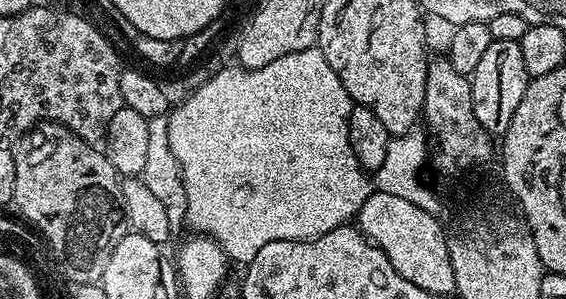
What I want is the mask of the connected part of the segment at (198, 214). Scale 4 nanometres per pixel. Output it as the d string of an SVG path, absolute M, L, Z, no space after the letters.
M319 46L310 48L301 55L292 55L287 59L280 59L271 67L265 67L256 74L244 74L241 71L228 71L218 79L211 79L207 87L196 87L193 95L185 103L171 108L167 116L169 125L169 145L174 157L180 166L181 180L186 191L186 218L187 226L192 226L193 232L212 239L228 254L233 264L247 265L258 257L258 249L270 245L270 241L306 241L317 239L334 229L345 226L349 221L355 220L362 209L366 197L372 194L374 184L371 183L369 172L354 157L354 149L350 145L348 136L348 122L354 106L350 93L346 93L346 85L338 81L338 73L330 69L330 61L320 52Z

